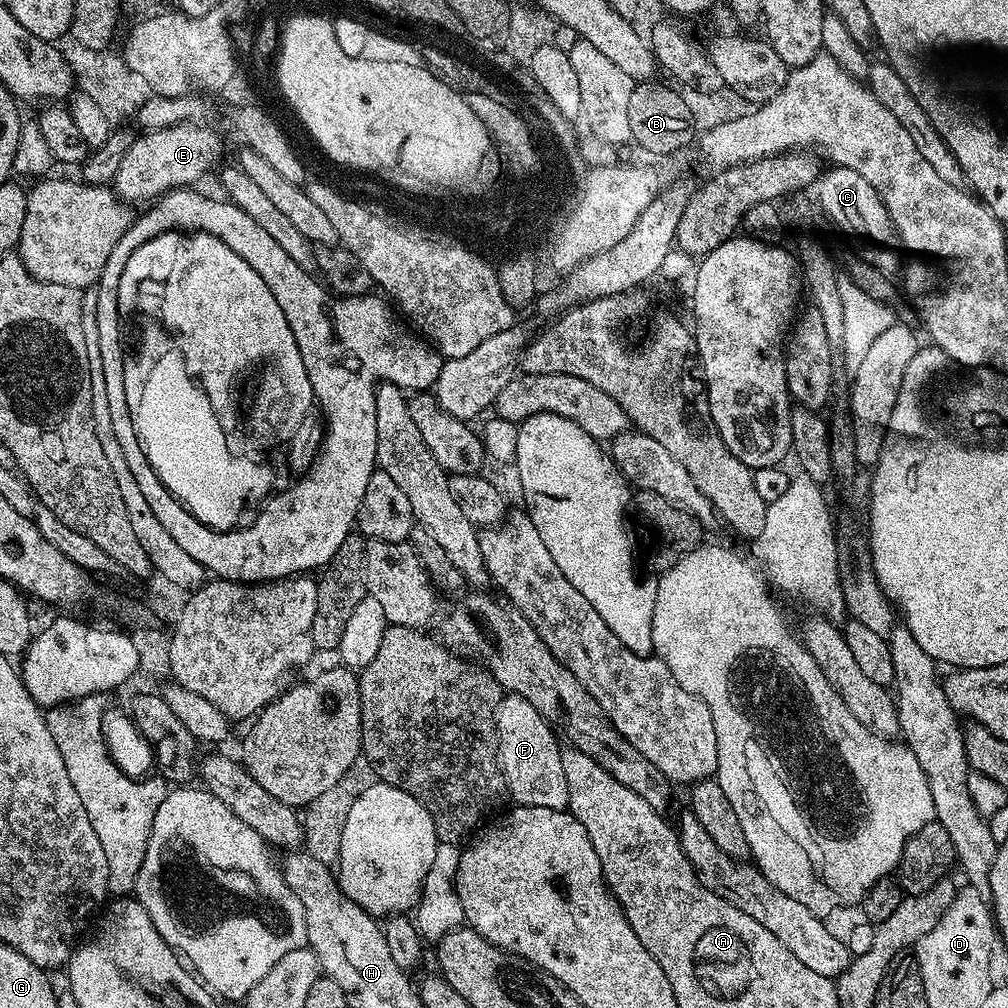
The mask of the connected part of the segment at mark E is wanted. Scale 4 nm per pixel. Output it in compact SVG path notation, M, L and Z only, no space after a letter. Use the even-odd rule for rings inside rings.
M185 122L137 135L134 146L126 150L126 158L122 158L118 166L114 181L116 195L128 202L147 201L173 188L195 185L195 180L202 179L212 167L215 169L221 163L220 136L206 125L204 122Z

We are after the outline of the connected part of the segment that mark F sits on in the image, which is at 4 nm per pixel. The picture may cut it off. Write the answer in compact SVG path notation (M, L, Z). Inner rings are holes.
M513 692L501 695L496 707L496 751L500 753L507 795L513 796L517 805L567 809L566 774L562 774L560 761L562 744L555 735L553 725L526 698Z

